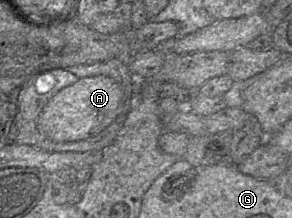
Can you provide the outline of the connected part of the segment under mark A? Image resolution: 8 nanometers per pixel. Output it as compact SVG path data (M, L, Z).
M106 76L84 77L51 97L38 116L37 126L43 135L53 141L79 141L100 133L126 109L127 90L123 85Z

